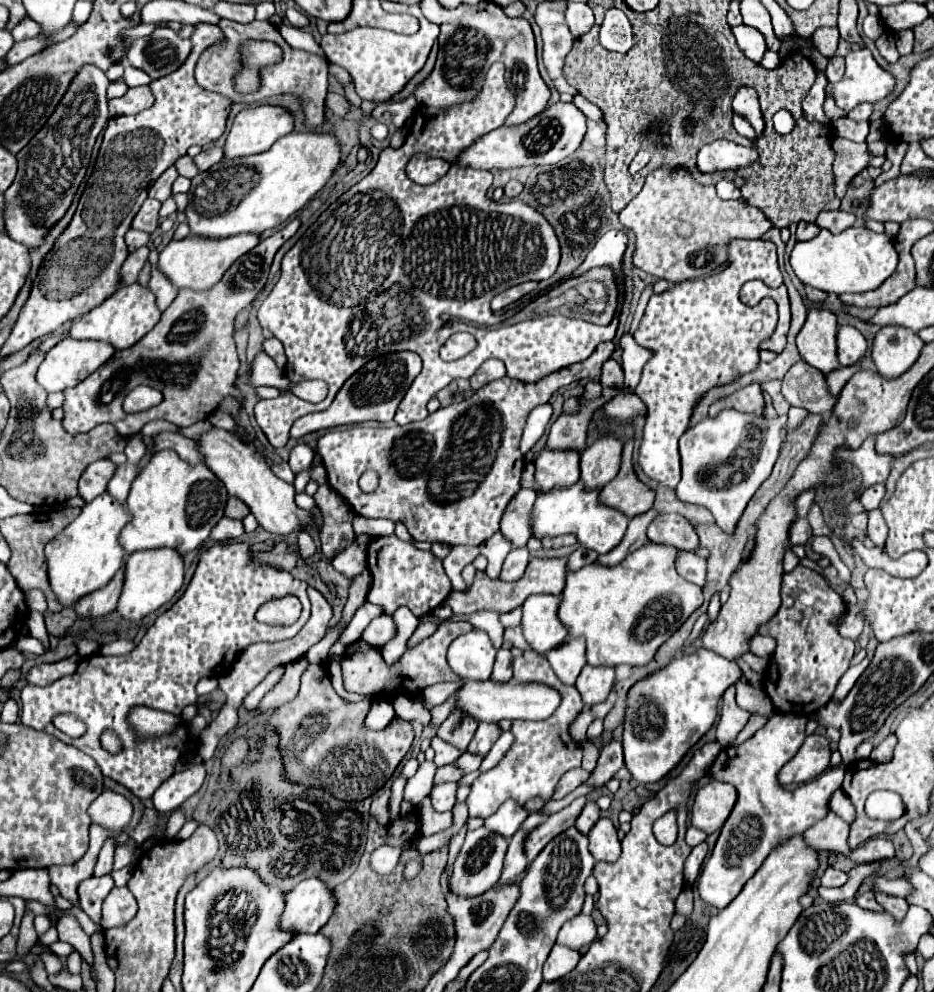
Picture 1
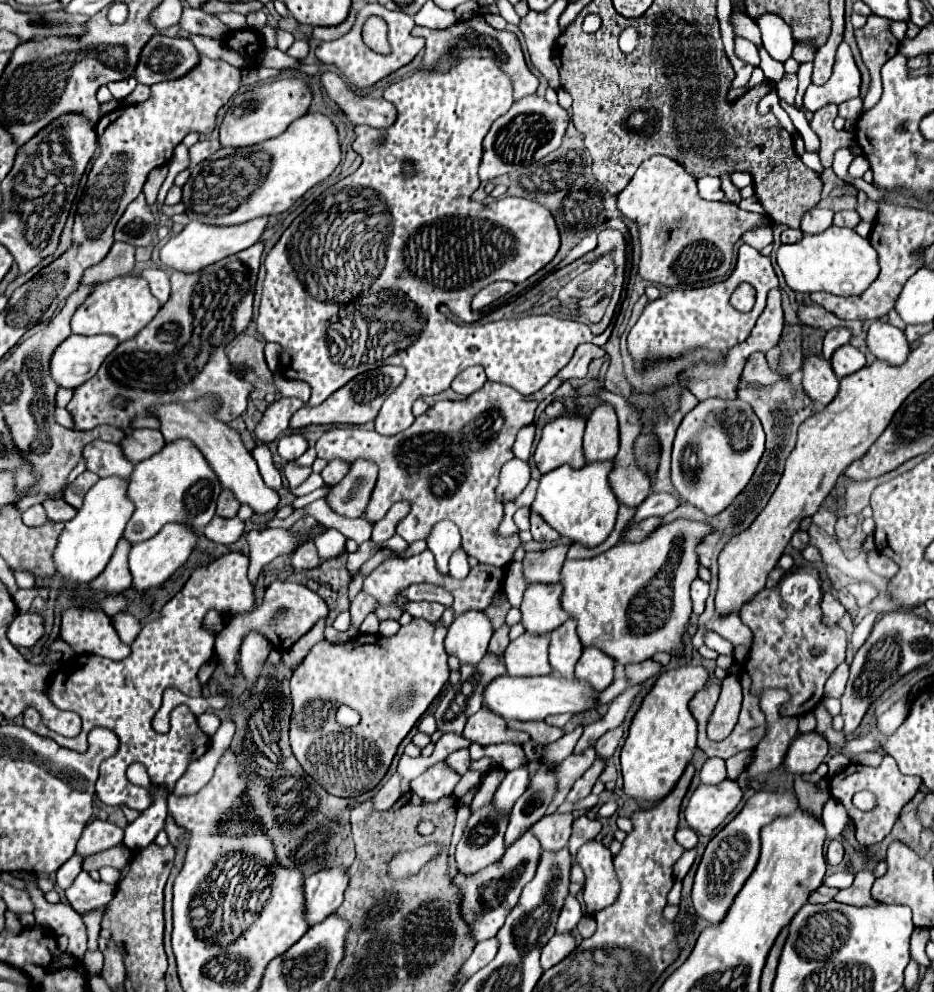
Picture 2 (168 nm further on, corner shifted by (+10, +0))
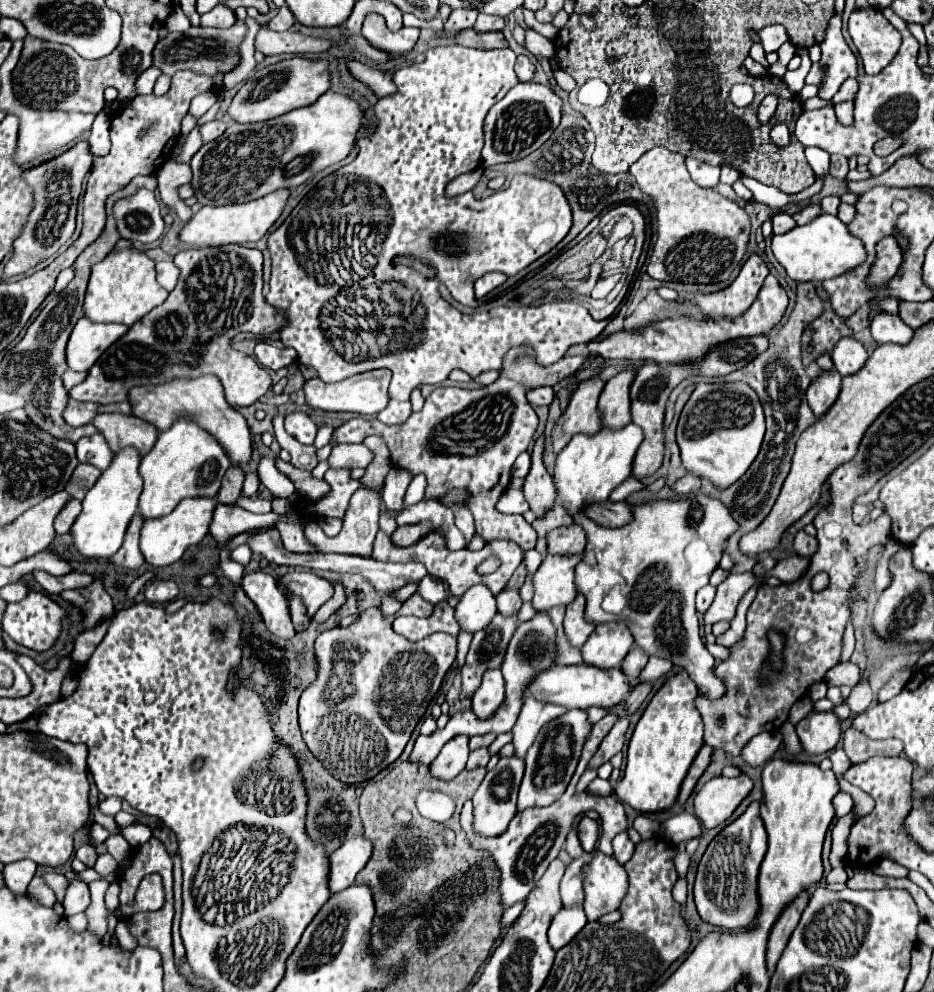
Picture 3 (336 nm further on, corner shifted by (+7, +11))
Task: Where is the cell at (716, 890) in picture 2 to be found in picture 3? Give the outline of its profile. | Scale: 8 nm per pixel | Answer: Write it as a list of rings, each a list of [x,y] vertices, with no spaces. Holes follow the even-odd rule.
[[[753,802],[735,822],[725,826],[707,846],[695,878],[695,906],[699,916],[725,930],[743,930],[757,924],[759,866],[767,852],[767,832],[759,816],[759,802]]]

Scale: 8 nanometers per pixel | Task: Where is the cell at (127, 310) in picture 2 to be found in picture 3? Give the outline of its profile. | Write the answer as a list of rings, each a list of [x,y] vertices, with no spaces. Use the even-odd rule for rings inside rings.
[[[137,248],[109,252],[91,268],[91,278],[85,296],[85,316],[93,322],[119,322],[133,326],[147,312],[167,300],[169,292],[155,280],[155,262]]]

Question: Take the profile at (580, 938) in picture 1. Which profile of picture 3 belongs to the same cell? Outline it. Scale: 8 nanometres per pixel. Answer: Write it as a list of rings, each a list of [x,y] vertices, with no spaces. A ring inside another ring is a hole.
[[[583,854],[577,860],[571,860],[571,864],[565,870],[565,876],[561,880],[561,898],[563,906],[571,904],[583,904],[583,870],[591,862],[591,854]]]

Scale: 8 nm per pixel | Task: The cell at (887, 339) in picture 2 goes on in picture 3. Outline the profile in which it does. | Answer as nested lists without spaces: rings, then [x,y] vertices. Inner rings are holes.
[[[877,314],[871,320],[871,334],[877,344],[893,342],[893,344],[907,344],[913,338],[913,330],[895,314]]]

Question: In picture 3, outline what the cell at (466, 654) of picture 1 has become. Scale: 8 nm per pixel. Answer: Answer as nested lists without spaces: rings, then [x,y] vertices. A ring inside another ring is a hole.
[[[485,584],[471,586],[459,600],[455,608],[455,618],[463,630],[477,632],[483,630],[491,618],[497,614],[495,596]]]

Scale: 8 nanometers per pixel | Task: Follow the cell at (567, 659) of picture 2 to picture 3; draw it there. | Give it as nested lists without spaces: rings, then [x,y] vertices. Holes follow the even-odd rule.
[[[577,594],[577,598],[567,606],[567,612],[565,612],[565,632],[567,632],[567,638],[573,646],[583,646],[585,640],[591,636],[591,632],[595,630],[595,624],[587,622],[583,618],[583,610],[585,610],[585,596],[583,594]]]

